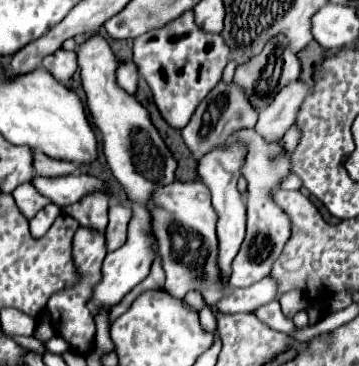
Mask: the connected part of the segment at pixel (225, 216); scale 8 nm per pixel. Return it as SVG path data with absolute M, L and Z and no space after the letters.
M227 139L227 149L213 149L209 155L203 155L199 159L199 175L201 181L209 187L213 207L219 215L217 221L217 237L219 237L219 253L217 253L217 267L221 271L221 279L229 279L231 275L231 261L239 253L239 247L245 237L245 203L241 199L241 193L237 191L237 179L239 169L245 157L245 149L241 143L235 143L233 139Z

